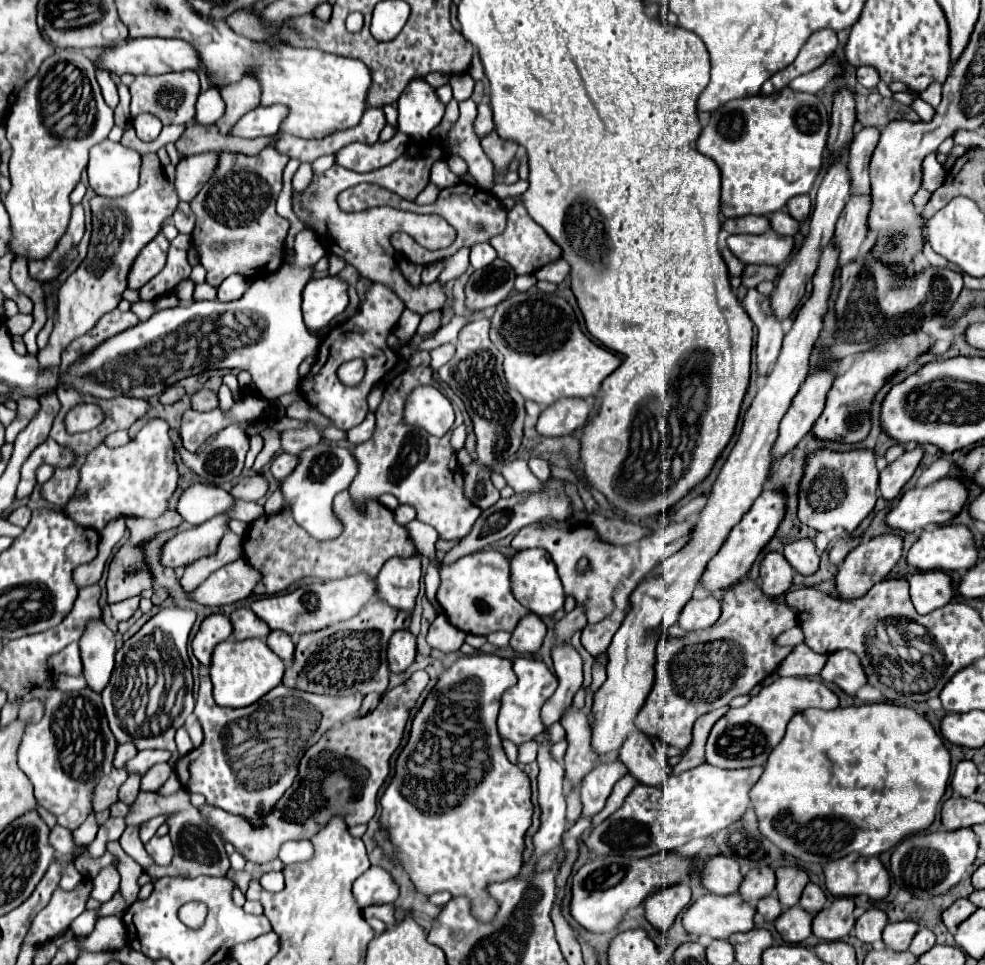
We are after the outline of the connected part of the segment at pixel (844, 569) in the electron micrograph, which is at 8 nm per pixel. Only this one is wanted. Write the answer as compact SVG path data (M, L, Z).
M882 534L868 542L858 544L848 554L848 560L844 560L844 564L836 572L836 590L840 594L840 600L856 600L856 598L864 596L874 584L878 584L886 578L886 574L894 568L894 564L900 560L900 556L902 556L902 538L896 534Z

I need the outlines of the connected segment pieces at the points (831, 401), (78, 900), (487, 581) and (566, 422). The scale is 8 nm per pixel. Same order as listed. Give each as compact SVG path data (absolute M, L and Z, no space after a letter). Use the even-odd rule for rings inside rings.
M918 332L918 334L908 334L904 344L886 342L884 344L884 352L880 352L880 350L868 350L868 352L864 352L864 356L860 360L856 360L848 372L844 372L842 376L838 376L834 380L834 386L828 392L826 408L820 414L818 422L814 424L812 432L818 438L822 438L822 440L862 442L868 436L868 432L870 432L868 410L870 410L870 404L872 404L874 394L882 388L882 384L894 372L904 370L916 356L924 354L930 348L930 344L932 344L932 338L926 332Z
M84 878L82 884L74 888L74 892L64 892L58 888L52 894L50 904L44 910L40 910L36 918L32 920L32 926L24 942L38 946L38 944L52 940L56 934L68 930L72 920L78 918L86 910L84 904L90 894L90 888L92 888L92 882L88 878Z
M480 550L462 556L452 566L440 566L440 578L442 584L438 588L436 600L444 608L448 620L466 634L488 636L498 630L514 632L518 622L530 614L530 610L514 598L510 582L510 560L498 550Z
M562 398L542 410L536 430L542 436L568 436L586 424L590 412L592 406L586 400Z

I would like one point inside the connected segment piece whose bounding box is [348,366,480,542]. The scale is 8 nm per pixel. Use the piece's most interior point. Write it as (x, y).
(421, 470)

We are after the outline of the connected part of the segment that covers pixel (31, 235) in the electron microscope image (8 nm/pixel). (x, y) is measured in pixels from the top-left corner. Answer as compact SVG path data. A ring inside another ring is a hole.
M56 50L48 60L42 62L38 74L26 82L26 86L18 92L14 106L10 108L8 120L6 120L6 138L12 144L12 158L10 158L10 180L12 188L4 200L4 206L12 220L12 252L22 254L28 260L48 256L50 248L54 248L56 240L66 232L66 224L70 220L70 194L80 182L80 174L88 164L88 150L102 142L108 132L114 126L112 108L106 106L100 86L94 76L94 64L84 54L80 56L78 50ZM58 60L84 60L84 72L92 80L92 98L94 98L94 122L92 130L88 128L88 134L82 136L82 140L70 140L70 138L54 138L48 130L48 124L44 124L44 90L46 84L42 76L48 76L48 70L58 64ZM42 108L42 112L40 112ZM70 140L70 142L66 142Z

